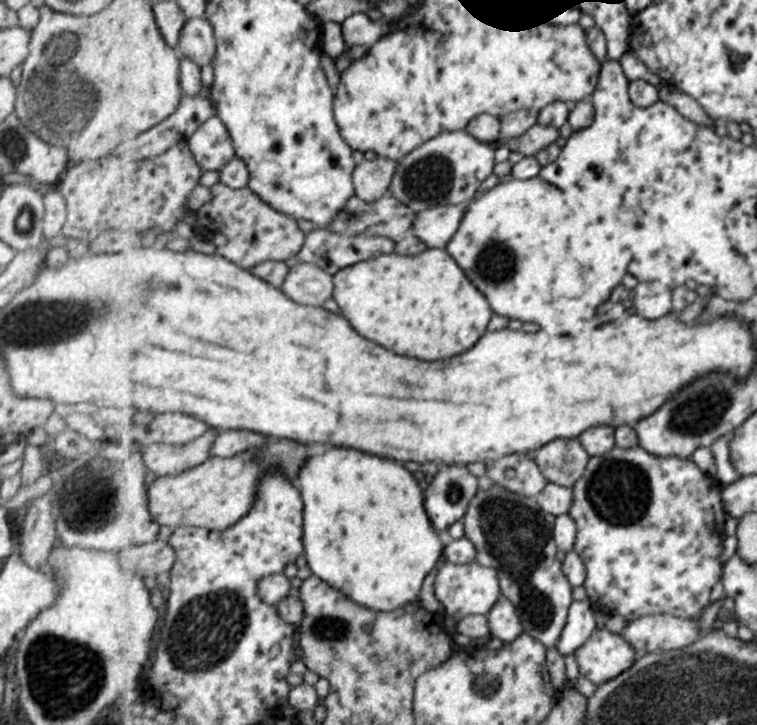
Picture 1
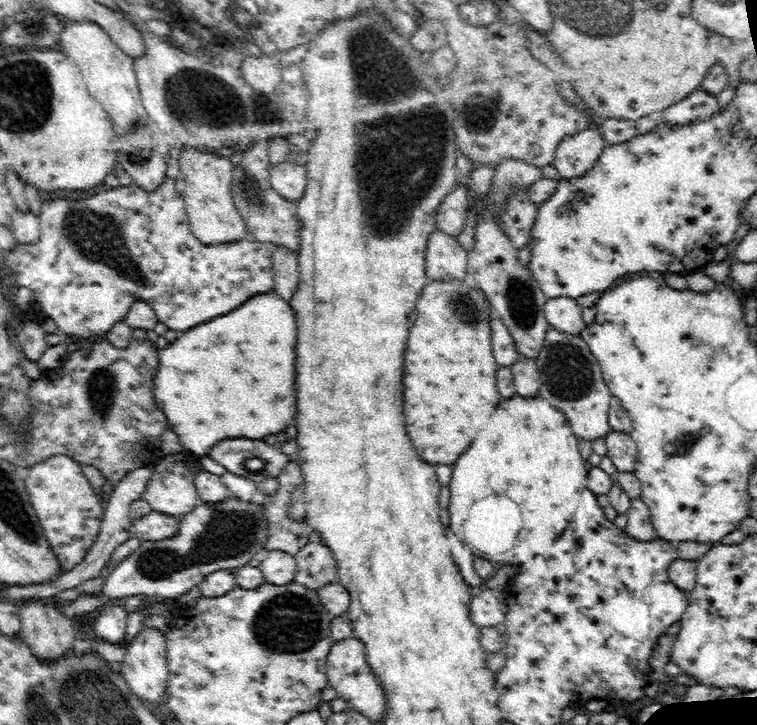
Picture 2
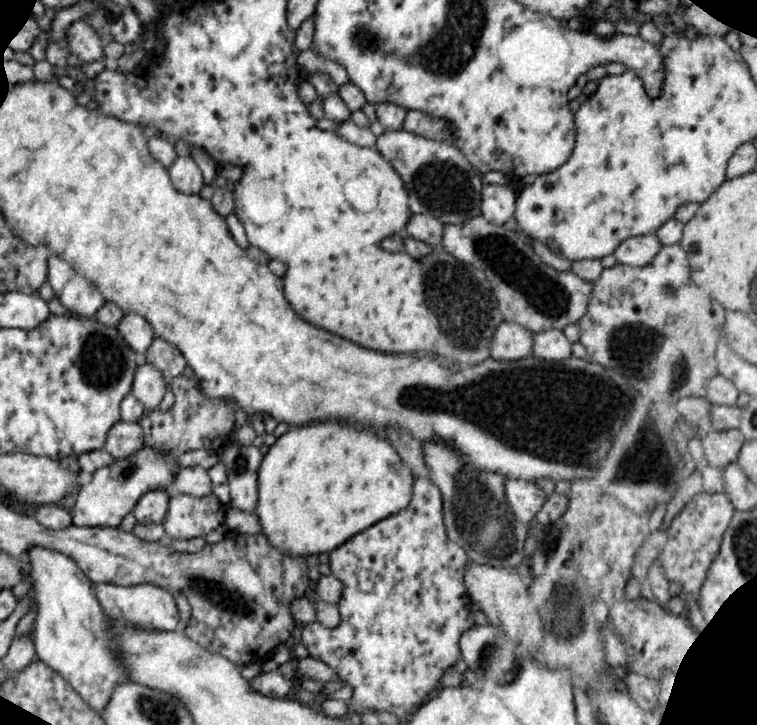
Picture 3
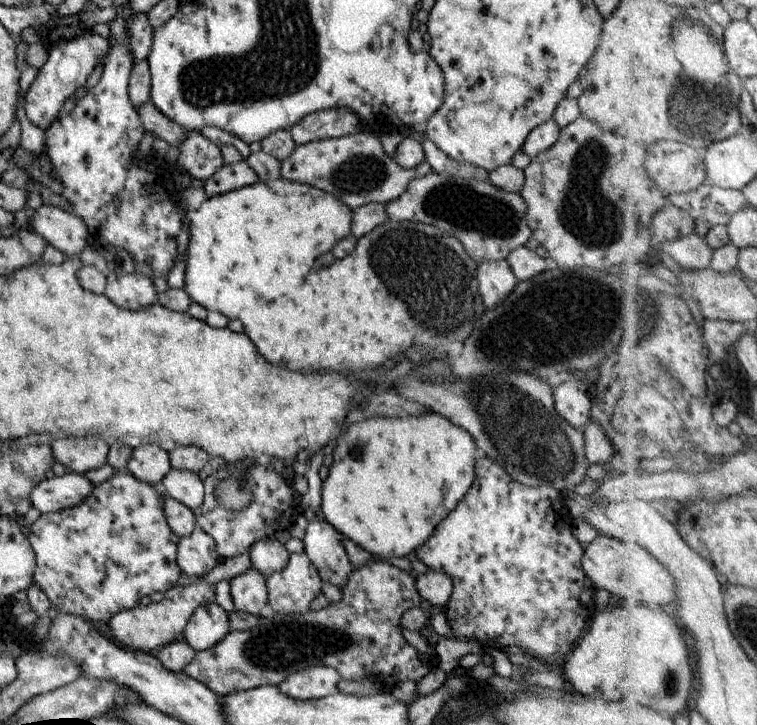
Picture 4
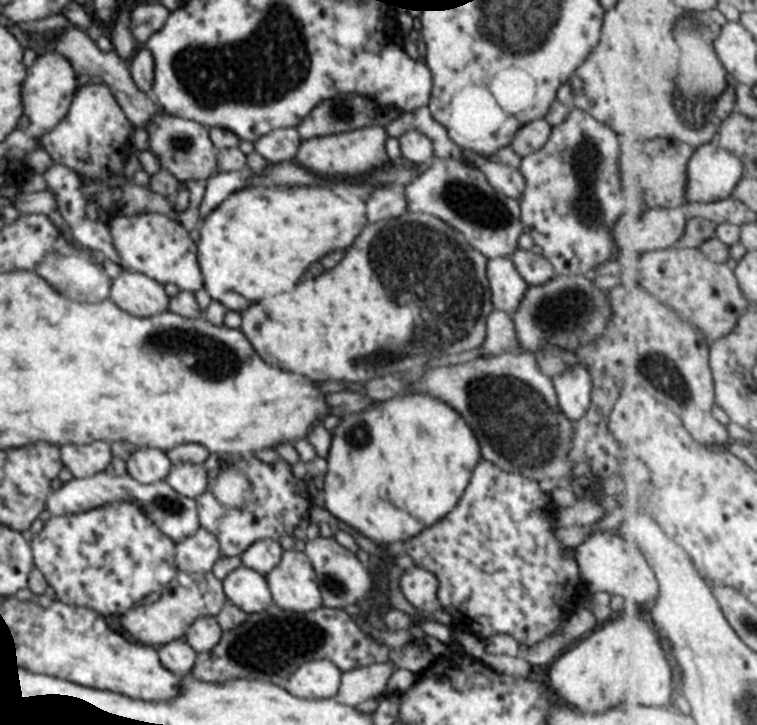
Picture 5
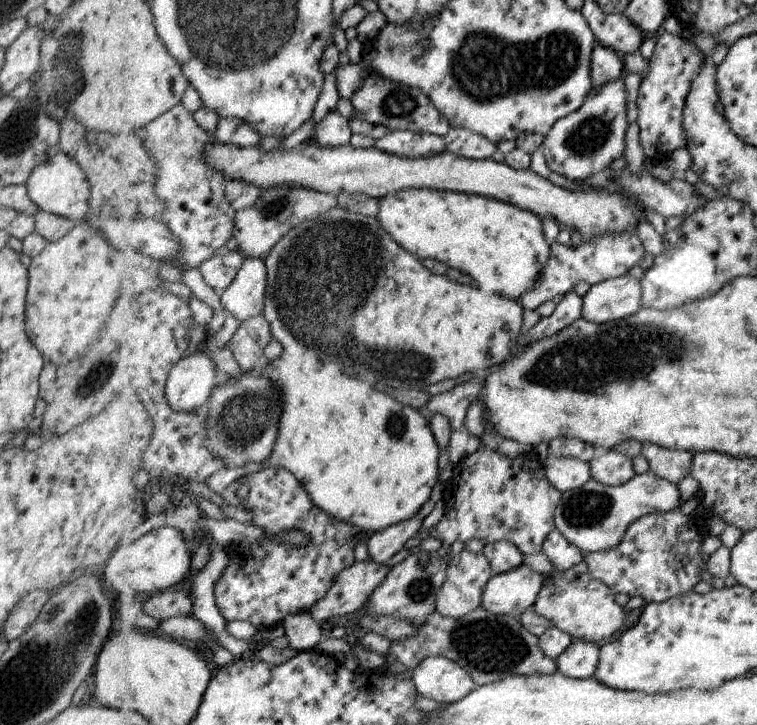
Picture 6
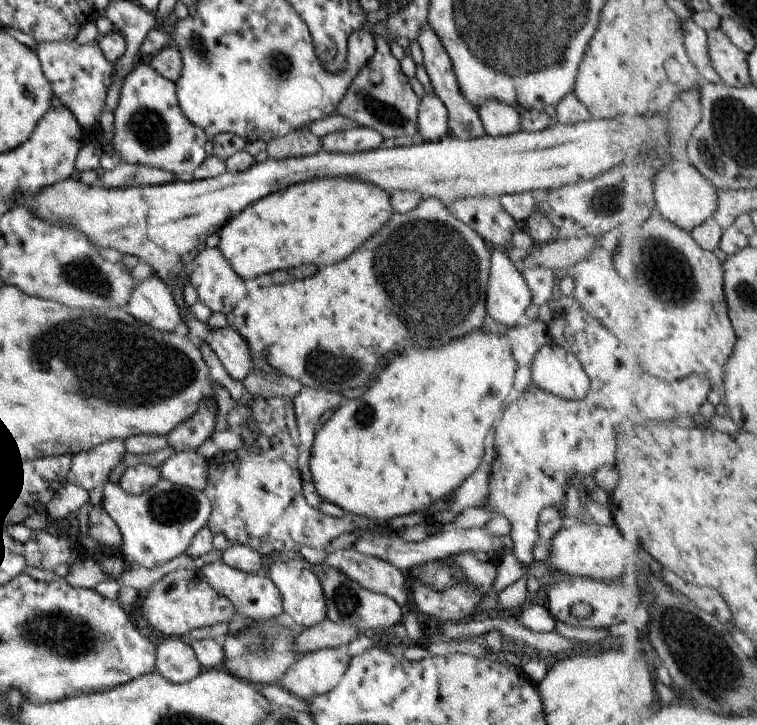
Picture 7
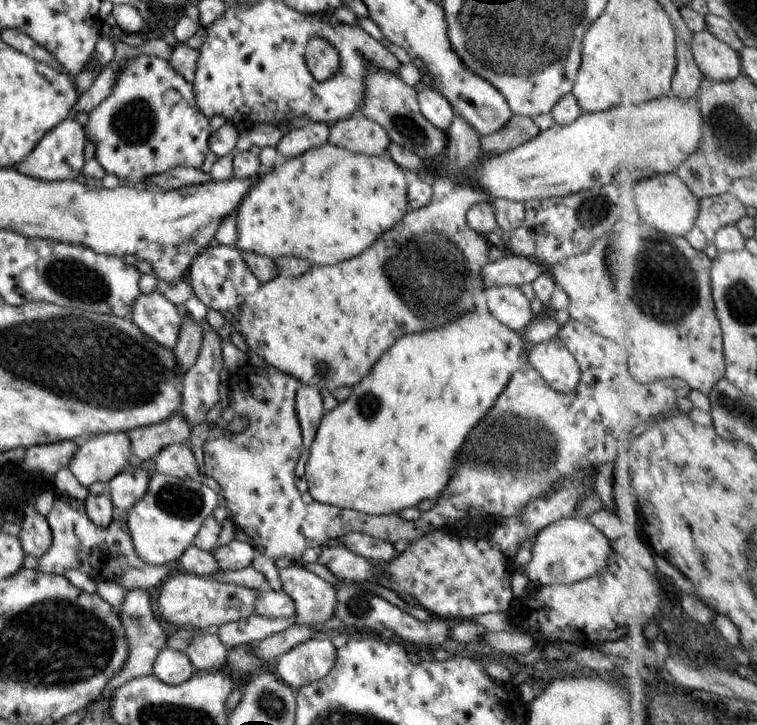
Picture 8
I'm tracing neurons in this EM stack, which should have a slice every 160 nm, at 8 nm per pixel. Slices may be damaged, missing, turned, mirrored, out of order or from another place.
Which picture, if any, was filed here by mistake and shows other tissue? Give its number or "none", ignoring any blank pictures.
none

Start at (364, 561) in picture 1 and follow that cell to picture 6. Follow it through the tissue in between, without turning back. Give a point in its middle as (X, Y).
(364, 457)

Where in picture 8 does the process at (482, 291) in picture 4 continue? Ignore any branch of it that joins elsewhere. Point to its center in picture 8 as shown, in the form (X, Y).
(507, 305)

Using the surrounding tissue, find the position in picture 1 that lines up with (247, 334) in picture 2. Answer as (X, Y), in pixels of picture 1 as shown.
(328, 489)

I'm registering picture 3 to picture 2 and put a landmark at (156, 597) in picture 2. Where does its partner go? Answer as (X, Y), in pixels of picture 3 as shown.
(81, 488)

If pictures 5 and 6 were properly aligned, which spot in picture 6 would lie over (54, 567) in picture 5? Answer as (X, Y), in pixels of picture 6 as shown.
(702, 567)

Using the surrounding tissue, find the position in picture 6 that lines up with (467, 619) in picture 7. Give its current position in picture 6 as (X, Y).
(289, 619)

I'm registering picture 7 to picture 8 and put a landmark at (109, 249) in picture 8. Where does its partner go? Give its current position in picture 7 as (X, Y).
(117, 248)

